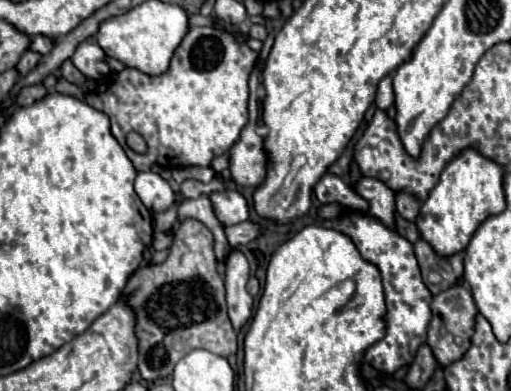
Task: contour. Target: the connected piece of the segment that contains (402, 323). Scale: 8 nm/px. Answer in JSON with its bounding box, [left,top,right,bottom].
[324,210,432,374]

